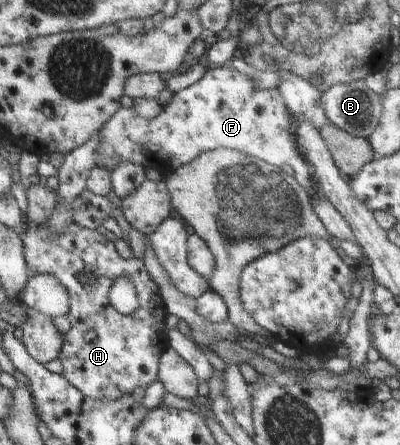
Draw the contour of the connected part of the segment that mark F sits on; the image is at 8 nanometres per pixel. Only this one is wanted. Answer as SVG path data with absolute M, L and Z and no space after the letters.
M207 66L206 74L196 83L173 95L173 99L164 111L151 120L144 119L134 109L122 108L102 129L102 145L97 166L108 168L112 172L123 160L141 163L145 167L169 173L173 169L195 162L208 152L220 148L240 152L242 155L261 162L285 168L292 172L300 187L306 190L310 201L317 191L311 177L311 167L301 158L294 143L293 117L288 113L275 87L269 90L255 90L251 81L239 71L229 66Z

